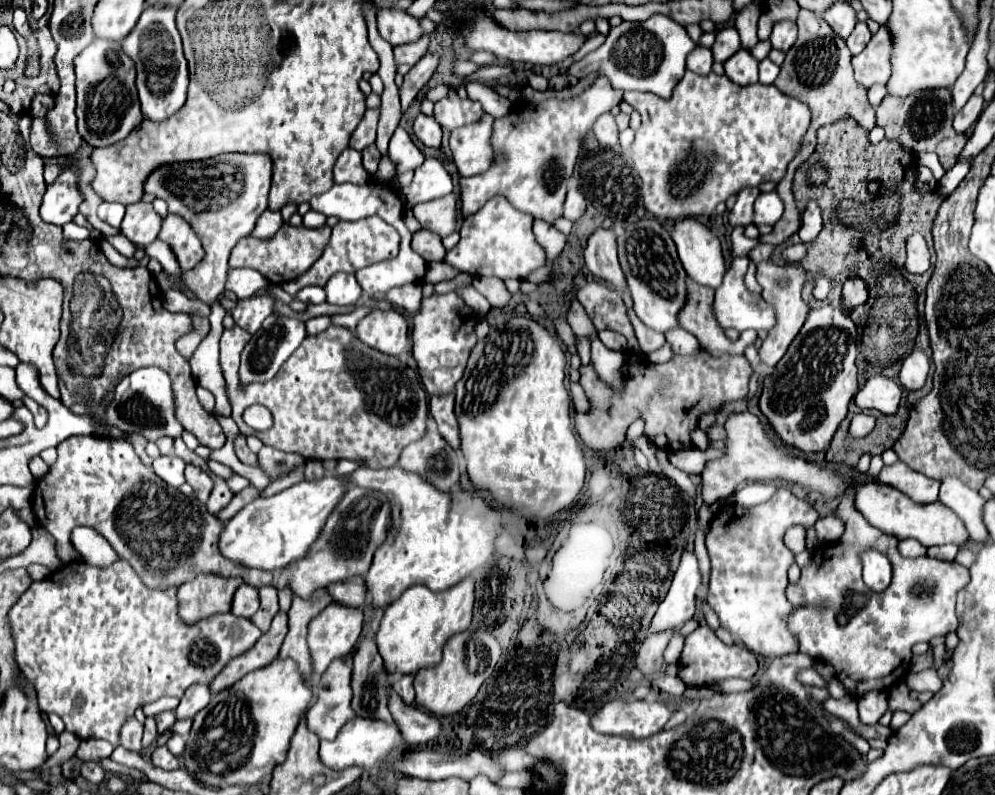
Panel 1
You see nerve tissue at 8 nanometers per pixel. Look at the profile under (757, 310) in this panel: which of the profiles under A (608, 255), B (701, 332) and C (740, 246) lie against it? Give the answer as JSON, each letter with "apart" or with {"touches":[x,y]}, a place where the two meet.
{"A":"apart","B":{"touches":[714,311]},"C":{"touches":[740,255]}}

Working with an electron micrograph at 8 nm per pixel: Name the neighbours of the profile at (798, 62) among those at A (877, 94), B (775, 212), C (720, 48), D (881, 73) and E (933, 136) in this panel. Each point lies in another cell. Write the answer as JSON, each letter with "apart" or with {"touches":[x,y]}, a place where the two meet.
{"A":{"touches":[869,100]},"B":{"touches":[783,205]},"C":"apart","D":{"touches":[855,76]},"E":{"touches":[875,117]}}

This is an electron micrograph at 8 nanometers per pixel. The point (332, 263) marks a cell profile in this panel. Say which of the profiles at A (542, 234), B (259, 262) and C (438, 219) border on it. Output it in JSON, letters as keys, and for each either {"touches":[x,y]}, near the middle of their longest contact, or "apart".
{"A":"apart","B":{"touches":[309,268]},"C":"apart"}

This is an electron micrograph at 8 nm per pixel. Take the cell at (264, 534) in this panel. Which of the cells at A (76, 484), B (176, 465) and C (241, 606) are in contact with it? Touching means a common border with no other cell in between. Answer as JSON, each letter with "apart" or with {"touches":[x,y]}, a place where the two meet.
{"A":{"touches":[236,561]},"B":"apart","C":"apart"}

